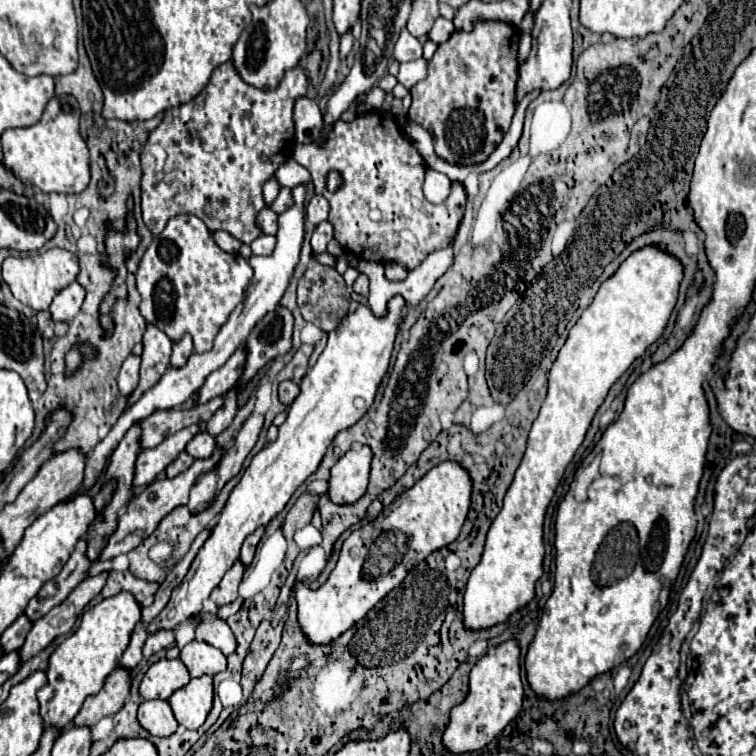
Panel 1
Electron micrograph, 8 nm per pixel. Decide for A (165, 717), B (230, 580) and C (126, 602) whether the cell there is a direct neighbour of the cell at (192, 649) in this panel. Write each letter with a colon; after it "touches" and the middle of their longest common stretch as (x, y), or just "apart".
A: apart
B: apart
C: apart

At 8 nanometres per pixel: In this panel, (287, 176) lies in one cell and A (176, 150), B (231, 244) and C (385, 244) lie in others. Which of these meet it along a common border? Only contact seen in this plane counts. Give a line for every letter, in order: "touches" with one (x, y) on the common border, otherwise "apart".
A: touches (279, 166)
B: apart
C: touches (303, 166)

